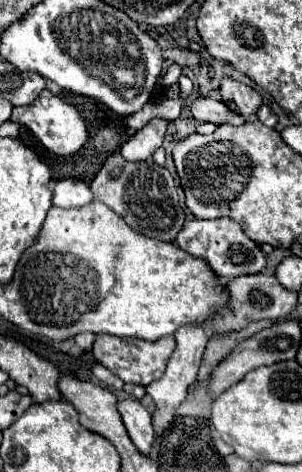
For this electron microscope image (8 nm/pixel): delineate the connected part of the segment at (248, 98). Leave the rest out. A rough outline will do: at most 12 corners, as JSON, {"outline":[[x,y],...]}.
{"outline":[[221,79],[223,103],[239,115],[257,113],[263,103],[253,87]]}

